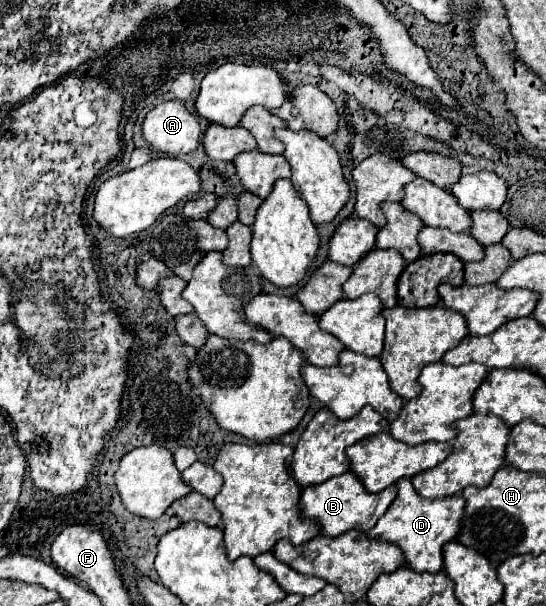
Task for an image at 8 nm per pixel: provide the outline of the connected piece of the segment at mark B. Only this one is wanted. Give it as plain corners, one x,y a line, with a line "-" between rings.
345,472
343,476
333,476
331,480
327,480
327,484
307,486
301,492
301,506
303,506
303,516
309,516
311,520
315,518
317,524
321,524
323,534
335,538
349,530
369,532
377,524
377,520
385,514
395,496
397,496
395,484
387,486
379,494
371,494
365,490
361,480
353,472

